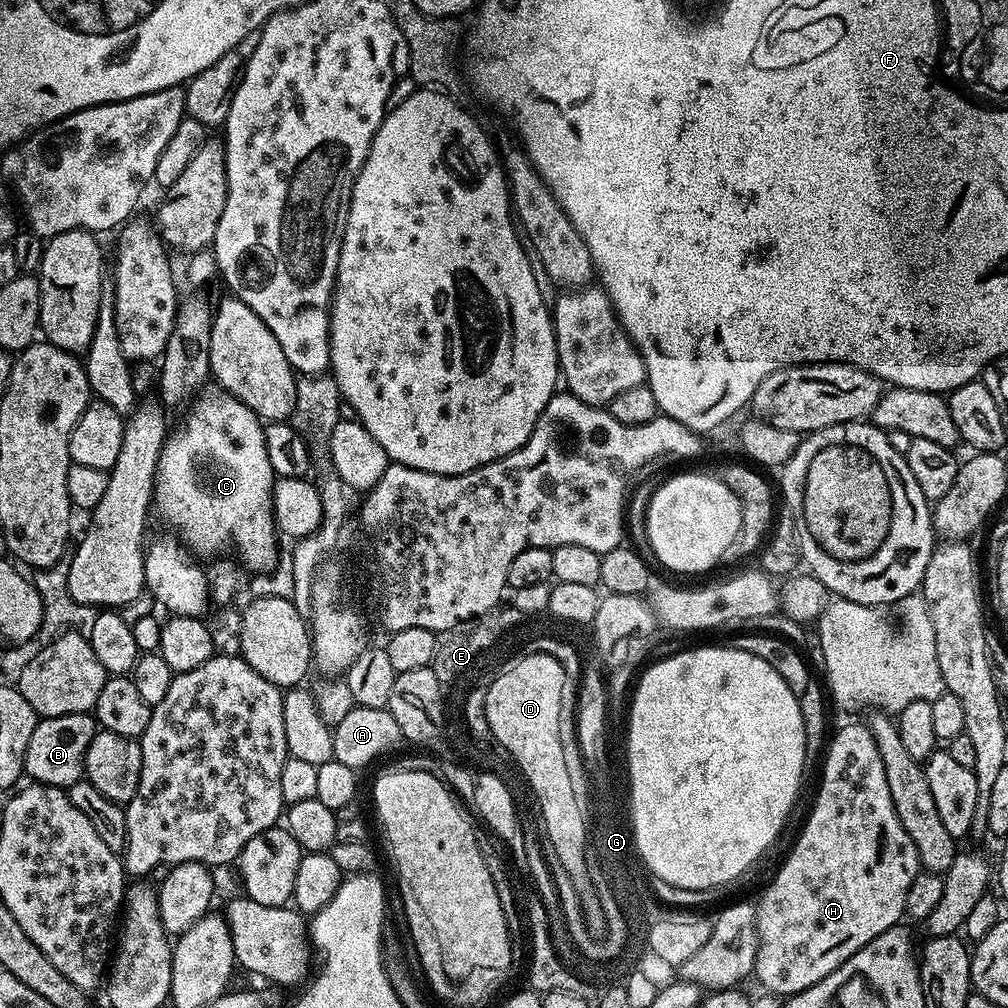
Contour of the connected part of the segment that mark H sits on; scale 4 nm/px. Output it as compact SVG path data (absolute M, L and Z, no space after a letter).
M848 724L836 737L831 737L830 743L826 748L826 755L823 757L822 765L824 764L824 777L820 780L820 793L816 796L816 805L812 808L812 813L808 816L808 821L804 824L804 829L800 832L800 837L796 840L796 845L792 848L792 853L784 860L784 865L776 872L776 877L768 884L768 889L760 896L760 901L755 901L754 907L756 909L756 965L754 967L754 980L757 980L762 987L768 992L773 992L774 995L780 996L779 998L787 998L795 996L798 992L805 992L810 986L814 986L822 978L826 978L832 971L835 970L842 962L846 962L852 955L858 951L862 946L866 946L866 942L870 942L874 938L878 938L878 934L882 934L887 928L897 927L901 923L902 915L904 913L904 902L906 898L906 890L910 890L910 882L914 875L914 869L908 865L908 856L910 860L910 853L912 852L912 843L910 842L906 830L902 826L902 822L898 818L898 814L894 810L894 802L890 798L890 786L886 786L886 770L882 766L882 754L878 754L878 746L876 740L872 737L871 727L860 724Z

